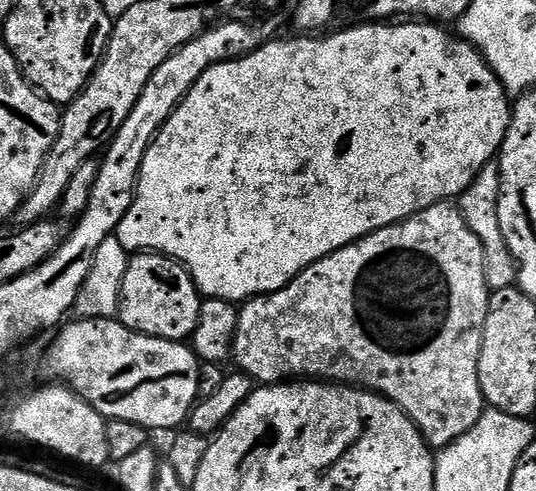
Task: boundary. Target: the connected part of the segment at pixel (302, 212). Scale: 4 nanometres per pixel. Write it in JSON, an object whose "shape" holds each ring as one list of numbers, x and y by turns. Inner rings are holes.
{"shape":[[378,21,376,23,362,23,356,27,337,29,332,33,321,33,316,37,297,37,301,39,277,37,272,42,262,44,260,48,248,55,238,59,230,59,228,62,219,62,214,64,213,67,207,68,202,73,202,76,195,81,194,87,185,95,185,99,171,113,169,120,163,124,161,131,154,137,153,143,146,151,141,175,138,177,137,189,134,193,133,204,115,232,117,239,123,245,123,249,130,253,168,255,170,259,176,259,178,263,186,267,197,290,201,292,205,299,222,299,228,303,241,305,248,300,256,299,259,295,272,295,274,291,283,289,299,273,303,273,311,265,315,265,315,261,319,261,347,245,357,243,364,235,370,235,379,229,390,227,396,223,402,223,405,219,410,219,412,215,417,215,423,209,427,209,436,203,456,200,465,192,467,185,471,185,471,181,475,181,477,172,482,171,488,163,492,163,498,158,503,141,507,137,509,123,513,120,513,108,510,96,505,94,499,77,495,77,495,73,487,65,485,58,472,45,454,34,452,30,449,30,450,32,444,31,441,27,444,26,433,21]]}

